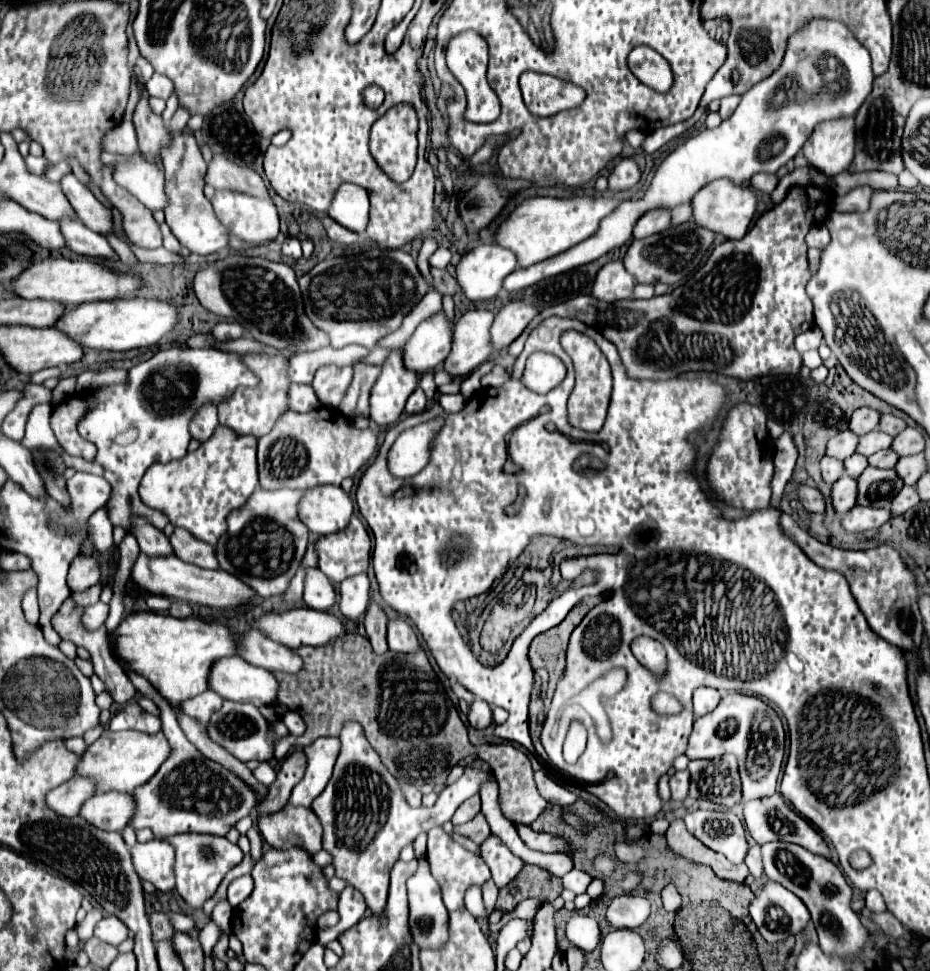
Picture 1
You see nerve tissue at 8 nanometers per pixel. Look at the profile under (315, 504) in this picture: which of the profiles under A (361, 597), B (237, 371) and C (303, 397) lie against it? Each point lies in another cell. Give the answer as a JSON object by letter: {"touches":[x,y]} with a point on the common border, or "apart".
{"A":"apart","B":"apart","C":"apart"}

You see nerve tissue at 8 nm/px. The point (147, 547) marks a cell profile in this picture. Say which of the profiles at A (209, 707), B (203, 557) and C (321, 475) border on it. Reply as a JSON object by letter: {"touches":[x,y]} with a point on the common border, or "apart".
{"A":"apart","B":{"touches":[171,545]},"C":"apart"}

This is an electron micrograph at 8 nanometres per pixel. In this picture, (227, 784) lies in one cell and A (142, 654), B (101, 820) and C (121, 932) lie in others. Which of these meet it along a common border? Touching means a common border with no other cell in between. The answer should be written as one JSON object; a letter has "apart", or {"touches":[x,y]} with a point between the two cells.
{"A":{"touches":[151,685]},"B":{"touches":[133,808]},"C":"apart"}

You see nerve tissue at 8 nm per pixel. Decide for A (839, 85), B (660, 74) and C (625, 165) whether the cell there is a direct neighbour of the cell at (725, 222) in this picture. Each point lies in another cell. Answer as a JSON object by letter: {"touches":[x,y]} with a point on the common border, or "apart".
{"A":{"touches":[716,179]},"B":"apart","C":"apart"}

